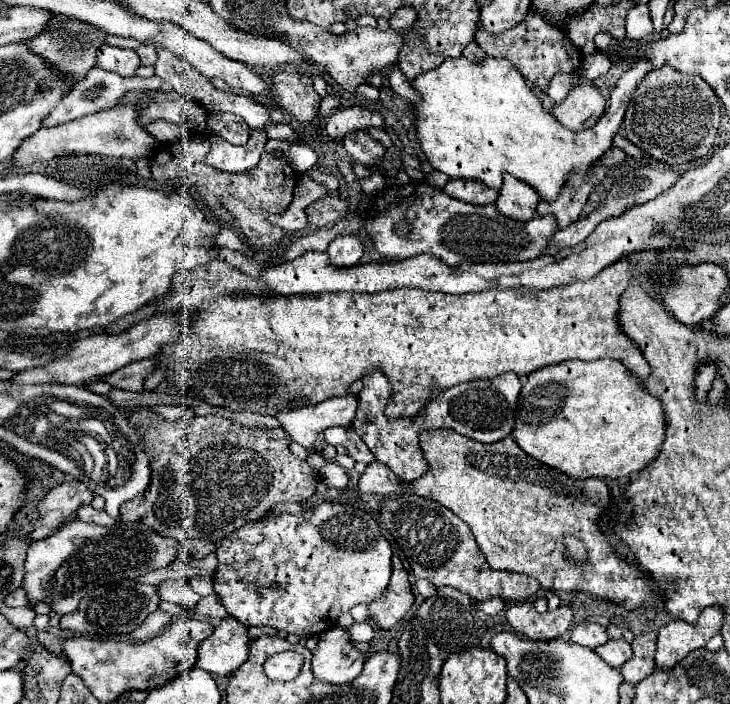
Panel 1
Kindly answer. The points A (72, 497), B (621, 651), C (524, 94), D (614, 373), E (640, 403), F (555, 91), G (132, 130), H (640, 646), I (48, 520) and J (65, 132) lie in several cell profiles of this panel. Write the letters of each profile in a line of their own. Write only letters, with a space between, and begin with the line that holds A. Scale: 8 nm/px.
A I
B
C
D E
F
G J
H

